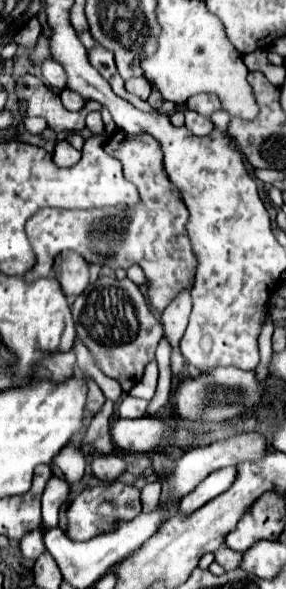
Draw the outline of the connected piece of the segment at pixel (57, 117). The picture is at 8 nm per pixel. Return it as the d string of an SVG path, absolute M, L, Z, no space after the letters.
M23 75L17 79L17 95L19 101L27 103L27 117L45 117L53 131L83 131L85 117L91 111L99 111L101 105L89 101L85 109L71 113L63 107L59 93L49 89L41 79L33 75Z

